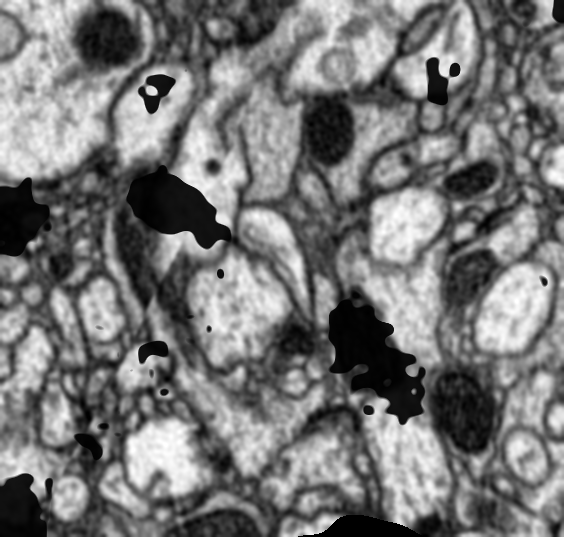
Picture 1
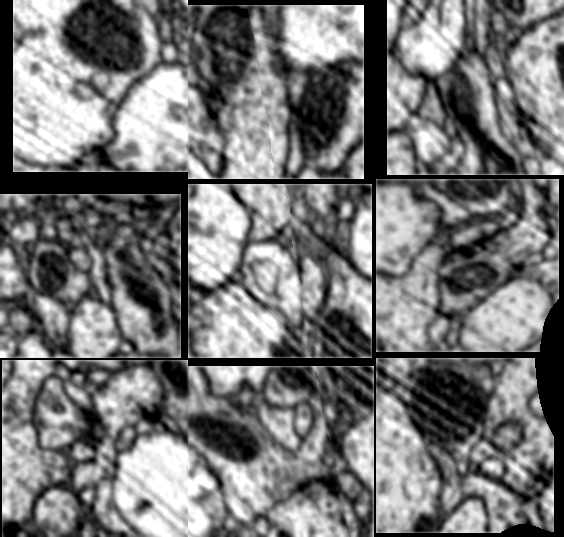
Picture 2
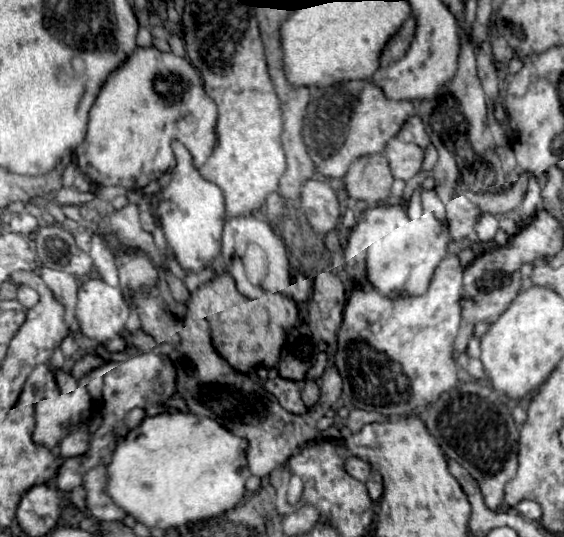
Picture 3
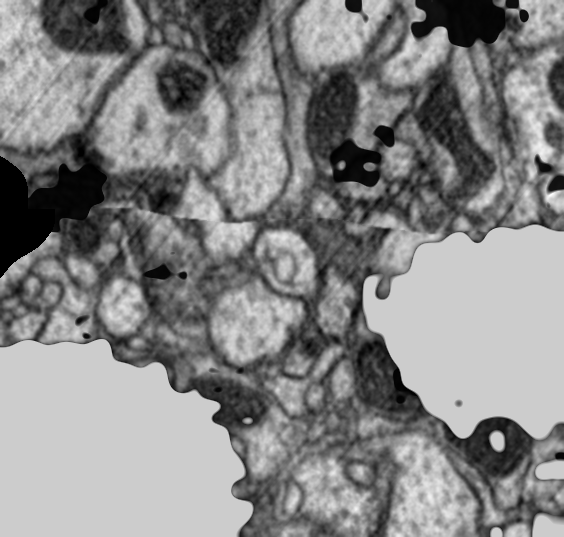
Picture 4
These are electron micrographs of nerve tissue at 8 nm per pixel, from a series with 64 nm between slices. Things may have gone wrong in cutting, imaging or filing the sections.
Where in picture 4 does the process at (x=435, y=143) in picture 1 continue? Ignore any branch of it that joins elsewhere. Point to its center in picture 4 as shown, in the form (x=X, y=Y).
(x=397, y=158)

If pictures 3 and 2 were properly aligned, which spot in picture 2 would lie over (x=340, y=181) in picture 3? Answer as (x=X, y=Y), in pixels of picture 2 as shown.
(x=336, y=169)

